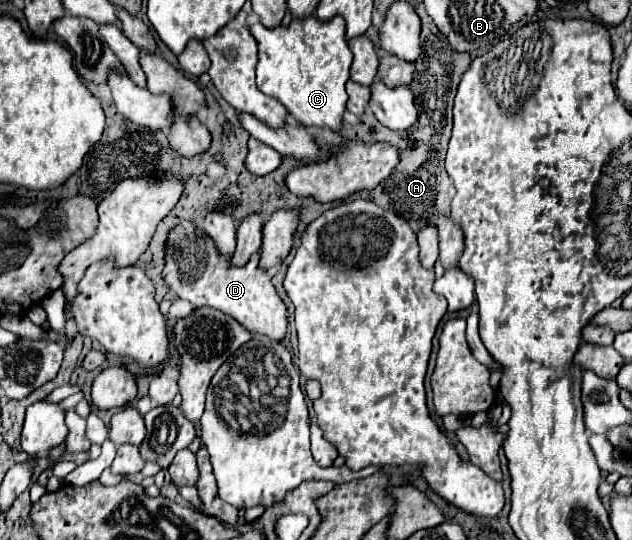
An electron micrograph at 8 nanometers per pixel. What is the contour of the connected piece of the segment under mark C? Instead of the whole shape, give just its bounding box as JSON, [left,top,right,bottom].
[250,16,352,130]

